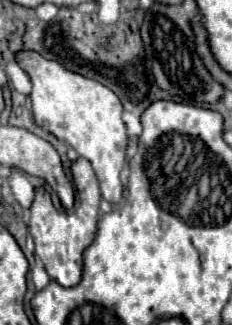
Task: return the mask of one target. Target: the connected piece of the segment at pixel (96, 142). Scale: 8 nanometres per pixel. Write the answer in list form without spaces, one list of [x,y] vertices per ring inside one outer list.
[[[18,51],[16,63],[30,75],[32,81],[32,113],[36,123],[50,131],[60,141],[68,143],[76,149],[76,153],[92,163],[92,169],[98,177],[102,197],[108,203],[118,203],[122,199],[122,184],[129,175],[123,174],[124,162],[134,156],[128,157],[130,137],[128,127],[124,125],[124,113],[120,99],[100,81],[88,79],[80,73],[74,73],[60,65],[58,61],[44,59],[36,51]]]

